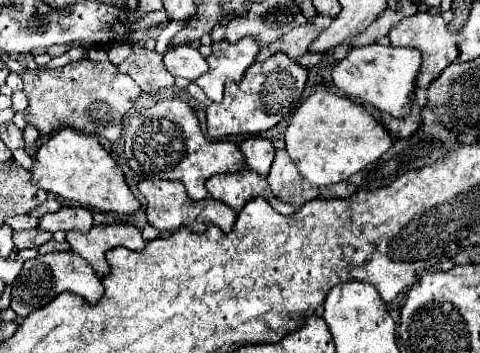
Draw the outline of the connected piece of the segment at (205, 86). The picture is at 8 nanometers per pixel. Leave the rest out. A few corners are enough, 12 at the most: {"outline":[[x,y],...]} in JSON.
{"outline":[[252,38],[212,46],[208,72],[194,84],[220,102],[226,80],[240,80],[256,60]]}

